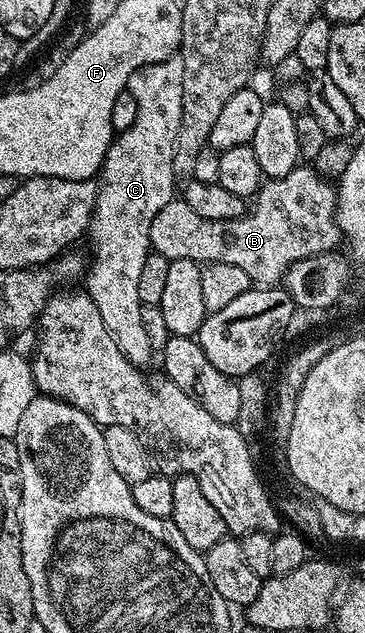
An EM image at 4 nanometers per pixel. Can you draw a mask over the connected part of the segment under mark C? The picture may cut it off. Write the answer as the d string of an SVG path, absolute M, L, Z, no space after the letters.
M180 57L173 59L165 59L159 63L153 63L147 67L134 71L130 78L129 91L132 97L136 97L136 121L132 121L132 129L121 132L110 144L105 159L102 160L102 170L100 172L100 182L98 183L98 196L96 197L96 205L94 206L94 215L90 219L90 230L88 232L88 240L90 239L91 255L88 255L88 274L85 276L84 287L85 294L92 297L92 301L96 301L96 309L100 309L100 317L104 321L104 325L108 329L108 333L112 333L112 337L116 341L116 345L122 353L124 353L128 361L132 361L135 367L145 368L145 363L152 356L152 348L148 341L148 336L144 329L144 321L140 318L143 305L139 296L139 278L143 272L144 261L146 255L152 251L150 246L150 230L152 229L152 217L156 217L156 213L160 213L160 209L164 209L164 205L168 205L168 201L175 198L174 183L176 184L176 176L174 173L174 150L176 149L176 133L180 133L180 113L182 112L182 98L184 97L184 61Z

